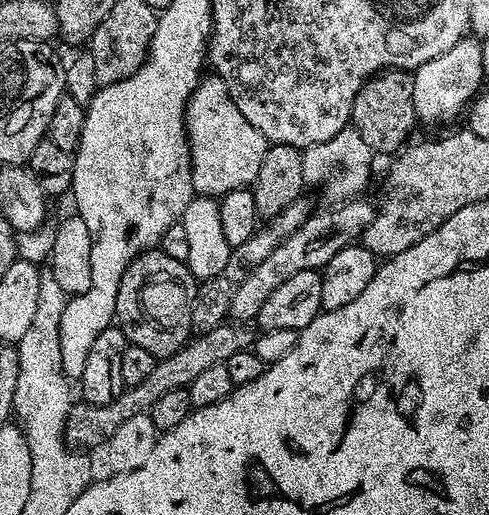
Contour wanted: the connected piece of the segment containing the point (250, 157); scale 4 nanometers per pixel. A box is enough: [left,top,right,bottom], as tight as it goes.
[186,76,268,196]

